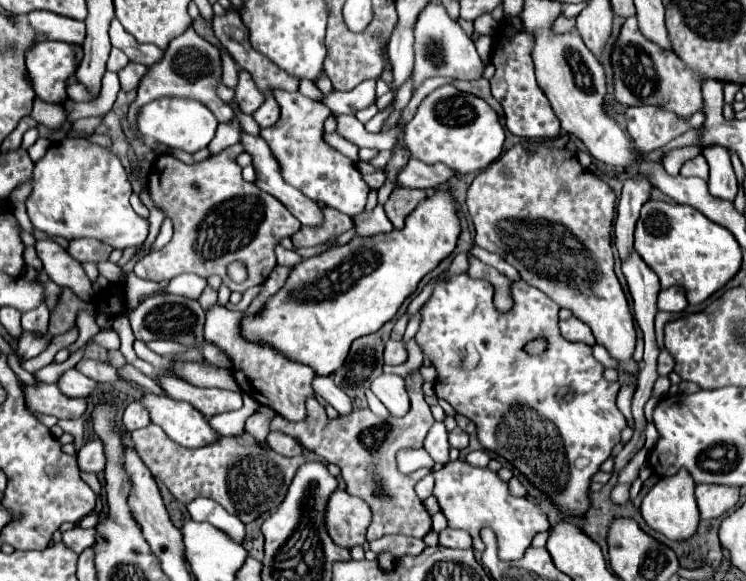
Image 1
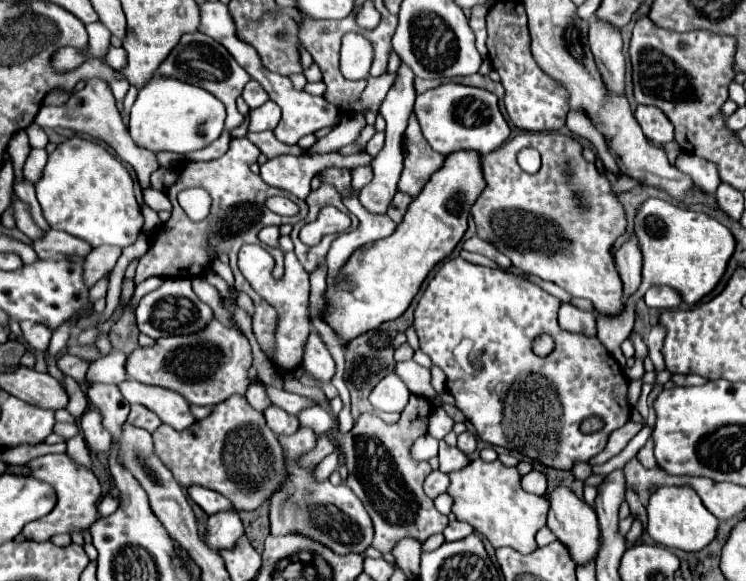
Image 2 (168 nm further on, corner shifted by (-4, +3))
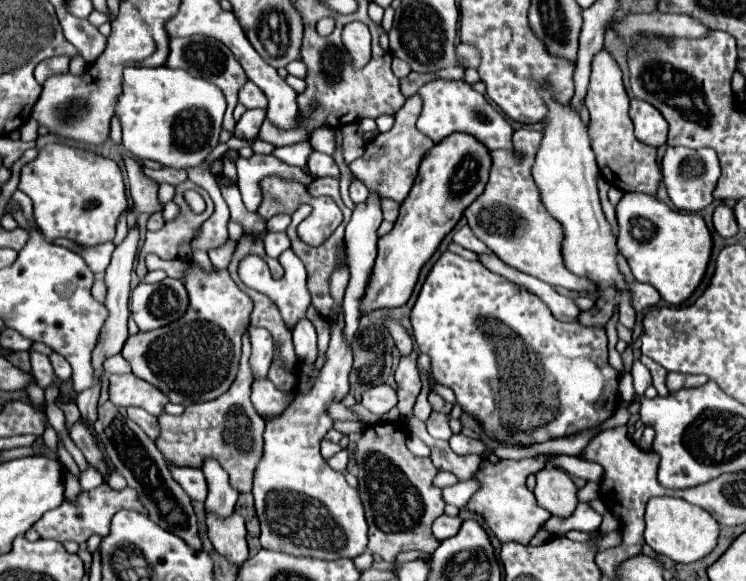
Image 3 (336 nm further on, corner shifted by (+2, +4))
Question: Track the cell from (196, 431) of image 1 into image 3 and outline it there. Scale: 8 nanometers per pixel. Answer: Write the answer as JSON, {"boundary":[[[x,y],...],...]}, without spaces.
{"boundary":[[[112,374],[108,378],[110,386],[108,386],[108,394],[110,394],[110,402],[116,406],[138,406],[144,408],[150,414],[160,416],[164,404],[168,402],[168,398],[152,384],[140,380],[134,374]]]}

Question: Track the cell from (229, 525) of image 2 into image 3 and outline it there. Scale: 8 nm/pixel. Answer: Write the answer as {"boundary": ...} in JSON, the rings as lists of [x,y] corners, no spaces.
{"boundary":[[[204,460],[202,472],[208,482],[208,498],[206,498],[206,508],[216,512],[218,516],[230,516],[234,512],[238,492],[230,486],[228,472],[218,464],[218,460]]]}

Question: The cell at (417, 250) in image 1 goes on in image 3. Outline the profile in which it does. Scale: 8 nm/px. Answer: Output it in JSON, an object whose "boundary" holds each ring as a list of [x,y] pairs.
{"boundary":[[[468,134],[446,136],[424,156],[418,178],[400,206],[394,228],[378,240],[378,256],[362,300],[362,312],[396,308],[408,302],[420,268],[430,260],[442,238],[456,226],[464,210],[484,192],[490,166],[490,150]]]}

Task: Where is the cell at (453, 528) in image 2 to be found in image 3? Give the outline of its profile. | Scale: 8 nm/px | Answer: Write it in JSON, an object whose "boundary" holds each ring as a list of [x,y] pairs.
{"boundary":[[[442,514],[442,516],[438,516],[434,520],[432,532],[442,542],[442,540],[446,540],[450,536],[456,536],[458,530],[460,530],[460,526],[462,526],[462,520],[458,516],[446,516],[446,514]]]}

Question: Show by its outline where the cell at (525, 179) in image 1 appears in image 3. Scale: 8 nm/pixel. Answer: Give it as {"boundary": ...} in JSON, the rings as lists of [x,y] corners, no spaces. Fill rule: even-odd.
{"boundary":[[[520,128],[514,132],[512,150],[494,150],[492,152],[492,172],[486,184],[486,190],[464,210],[468,226],[472,232],[506,264],[512,268],[536,276],[542,282],[552,286],[562,286],[566,290],[594,290],[596,286],[572,274],[562,260],[562,228],[560,222],[552,220],[546,208],[540,202],[540,192],[532,180],[532,164],[536,150],[540,146],[542,132]],[[516,150],[520,156],[516,156]]]}

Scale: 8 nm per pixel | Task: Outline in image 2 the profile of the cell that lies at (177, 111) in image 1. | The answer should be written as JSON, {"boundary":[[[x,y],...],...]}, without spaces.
{"boundary":[[[154,75],[140,91],[130,113],[130,137],[150,151],[190,153],[208,147],[224,129],[226,111],[212,93],[170,77]]]}

